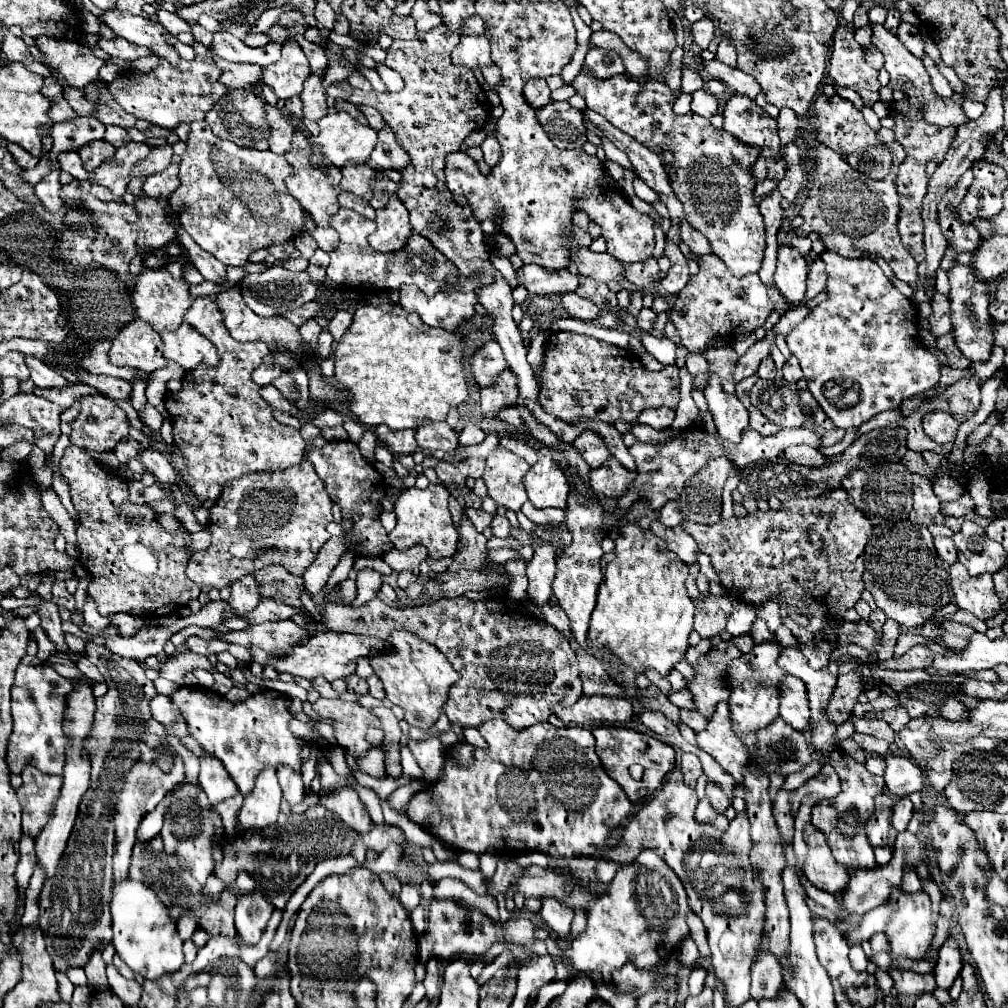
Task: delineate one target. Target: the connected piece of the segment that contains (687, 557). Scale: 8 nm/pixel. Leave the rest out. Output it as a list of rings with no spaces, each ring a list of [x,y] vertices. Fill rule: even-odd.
[[[652,521],[650,523],[650,531],[656,533],[660,539],[666,541],[668,549],[674,551],[686,565],[692,565],[696,561],[696,551],[698,551],[698,545],[696,541],[684,533],[682,527],[678,529],[666,529],[660,521]]]

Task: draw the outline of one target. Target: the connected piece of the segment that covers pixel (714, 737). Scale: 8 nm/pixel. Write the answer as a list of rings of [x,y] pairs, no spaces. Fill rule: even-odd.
[[[722,701],[716,705],[708,727],[696,733],[696,743],[700,749],[710,753],[738,783],[742,781],[742,767],[748,763],[748,749],[732,731],[728,703]]]

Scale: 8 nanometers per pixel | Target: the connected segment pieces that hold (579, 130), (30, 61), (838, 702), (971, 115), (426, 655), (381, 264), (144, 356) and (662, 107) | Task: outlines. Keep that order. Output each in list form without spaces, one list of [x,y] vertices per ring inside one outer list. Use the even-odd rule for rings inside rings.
[[[552,101],[536,111],[536,115],[558,149],[582,147],[588,141],[582,111],[570,107],[566,101]]]
[[[6,33],[4,41],[2,41],[2,53],[4,53],[6,61],[10,61],[10,63],[12,61],[20,61],[32,73],[38,73],[42,77],[50,77],[50,69],[44,63],[40,63],[38,59],[32,57],[32,53],[28,51],[26,43],[20,37],[16,37],[12,33]]]
[[[850,671],[848,675],[842,675],[838,679],[838,685],[834,689],[834,695],[830,699],[830,703],[826,705],[826,715],[830,717],[830,721],[834,721],[836,725],[844,723],[850,719],[852,715],[852,707],[858,701],[858,695],[864,691],[860,677]]]
[[[964,99],[962,102],[962,109],[964,109],[964,112],[969,119],[975,120],[983,114],[985,106],[982,103]]]
[[[394,631],[390,637],[392,649],[382,655],[370,657],[374,673],[382,679],[386,697],[404,709],[404,721],[416,729],[430,729],[444,713],[450,685],[458,681],[458,671],[452,669],[448,659],[430,643],[418,639],[408,631]]]
[[[338,209],[332,217],[332,227],[340,235],[338,247],[330,253],[330,265],[326,275],[338,285],[348,285],[352,289],[400,289],[402,285],[416,285],[426,295],[436,295],[446,285],[454,285],[458,279],[458,269],[450,263],[426,237],[414,233],[406,243],[406,249],[398,253],[374,253],[368,243],[368,236],[376,229],[373,220],[364,219],[362,215],[350,209]],[[336,217],[336,223],[334,223]]]
[[[142,319],[128,323],[118,337],[112,339],[108,357],[116,367],[132,367],[144,373],[152,373],[168,365],[168,361],[162,357],[160,335]]]
[[[580,73],[572,87],[586,99],[588,109],[606,117],[620,131],[632,135],[660,157],[664,151],[672,153],[672,163],[662,163],[670,173],[672,191],[684,205],[686,221],[708,239],[712,251],[736,277],[760,269],[766,241],[764,221],[754,201],[756,179],[750,173],[760,153],[756,147],[740,143],[730,133],[716,129],[704,117],[694,113],[676,115],[672,105],[678,95],[660,81],[646,83],[626,73],[600,81],[588,73]]]

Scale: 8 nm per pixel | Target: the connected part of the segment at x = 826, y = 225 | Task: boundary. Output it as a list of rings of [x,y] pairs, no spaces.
[[[898,141],[888,143],[888,147],[894,159],[892,169],[884,179],[874,181],[858,173],[856,169],[852,169],[842,155],[830,151],[824,145],[816,145],[812,153],[816,161],[812,189],[800,209],[800,217],[804,219],[804,225],[796,229],[794,233],[798,237],[808,237],[812,231],[816,231],[822,235],[828,251],[834,251],[848,259],[858,259],[864,253],[882,257],[894,271],[896,279],[914,283],[918,281],[918,263],[904,249],[898,237],[898,229],[896,229],[900,205],[898,205],[894,177],[898,175],[898,165],[906,159],[906,151]]]

